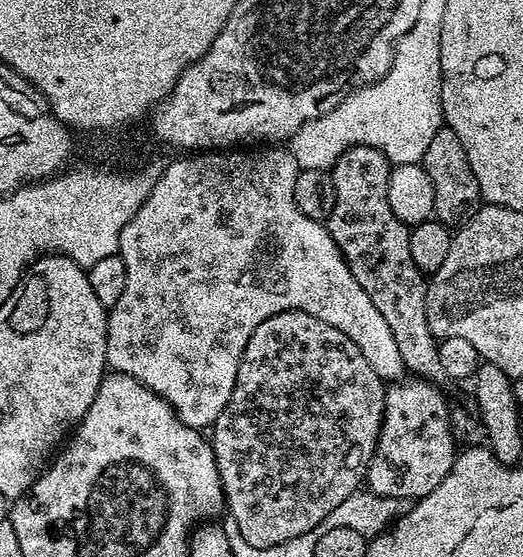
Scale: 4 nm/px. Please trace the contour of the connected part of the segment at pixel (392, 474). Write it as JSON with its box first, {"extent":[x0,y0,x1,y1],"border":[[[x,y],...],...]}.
{"extent":[365,377,456,501],"border":[[[406,377],[387,386],[382,428],[370,467],[366,470],[365,482],[371,492],[401,501],[417,501],[432,493],[432,489],[436,489],[436,485],[448,477],[456,458],[456,450],[454,435],[450,432],[450,407],[446,402],[447,396],[423,378]]]}

